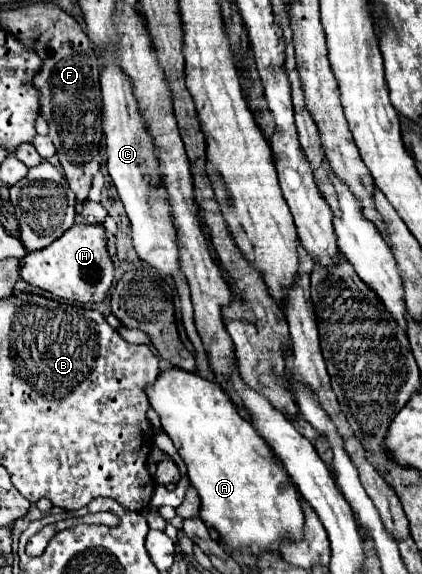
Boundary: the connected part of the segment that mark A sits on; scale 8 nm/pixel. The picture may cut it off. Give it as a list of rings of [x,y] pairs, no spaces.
[[[169,367],[157,375],[157,381],[149,385],[147,399],[161,419],[163,431],[175,443],[181,459],[187,465],[189,481],[201,497],[201,519],[207,527],[219,531],[221,539],[231,549],[249,551],[269,551],[281,545],[283,533],[287,533],[289,543],[297,543],[303,537],[303,511],[297,497],[297,489],[291,483],[285,467],[273,455],[263,437],[253,429],[249,421],[241,417],[227,393],[219,383],[207,381],[197,373],[185,369]]]

